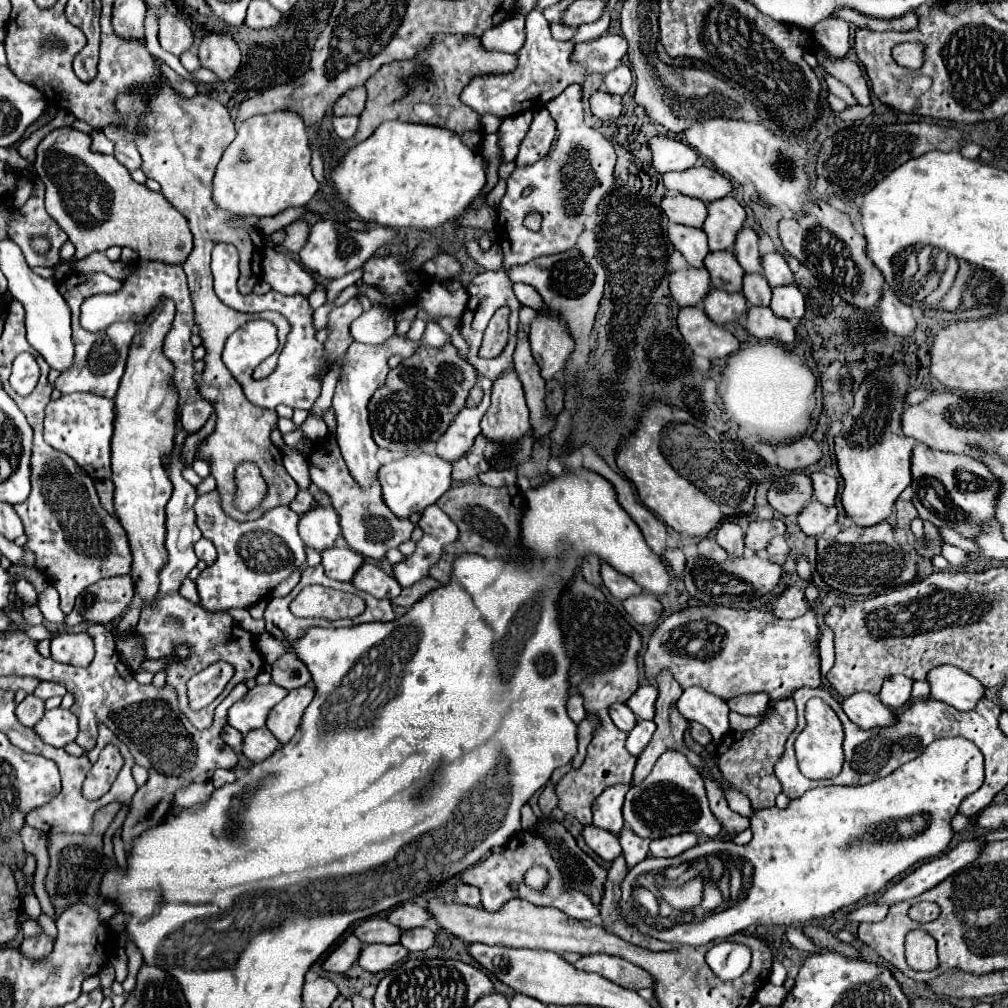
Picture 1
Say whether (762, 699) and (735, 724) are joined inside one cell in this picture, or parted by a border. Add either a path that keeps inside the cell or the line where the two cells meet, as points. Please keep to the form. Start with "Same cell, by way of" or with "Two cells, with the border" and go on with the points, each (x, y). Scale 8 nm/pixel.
Two cells, with the border (730, 711), (737, 712), (745, 716), (764, 716)

